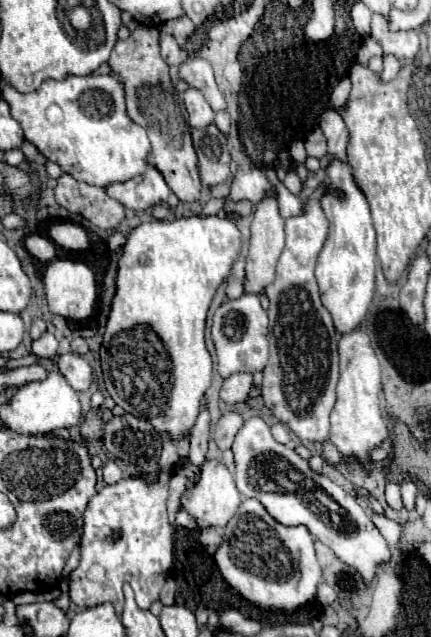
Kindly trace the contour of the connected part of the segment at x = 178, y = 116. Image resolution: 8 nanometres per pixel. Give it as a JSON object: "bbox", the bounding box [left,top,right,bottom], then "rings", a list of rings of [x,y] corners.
{"bbox":[108,26,202,202],"rings":[[[138,26],[128,40],[118,40],[112,56],[108,60],[114,74],[120,76],[120,82],[126,92],[126,112],[132,122],[142,126],[148,132],[152,142],[152,152],[148,156],[148,164],[156,166],[164,180],[168,182],[170,190],[182,202],[196,202],[202,196],[202,184],[198,176],[198,162],[196,152],[190,138],[188,126],[188,112],[184,106],[182,96],[174,88],[168,64],[160,58],[158,48],[160,32],[152,26]]]}

